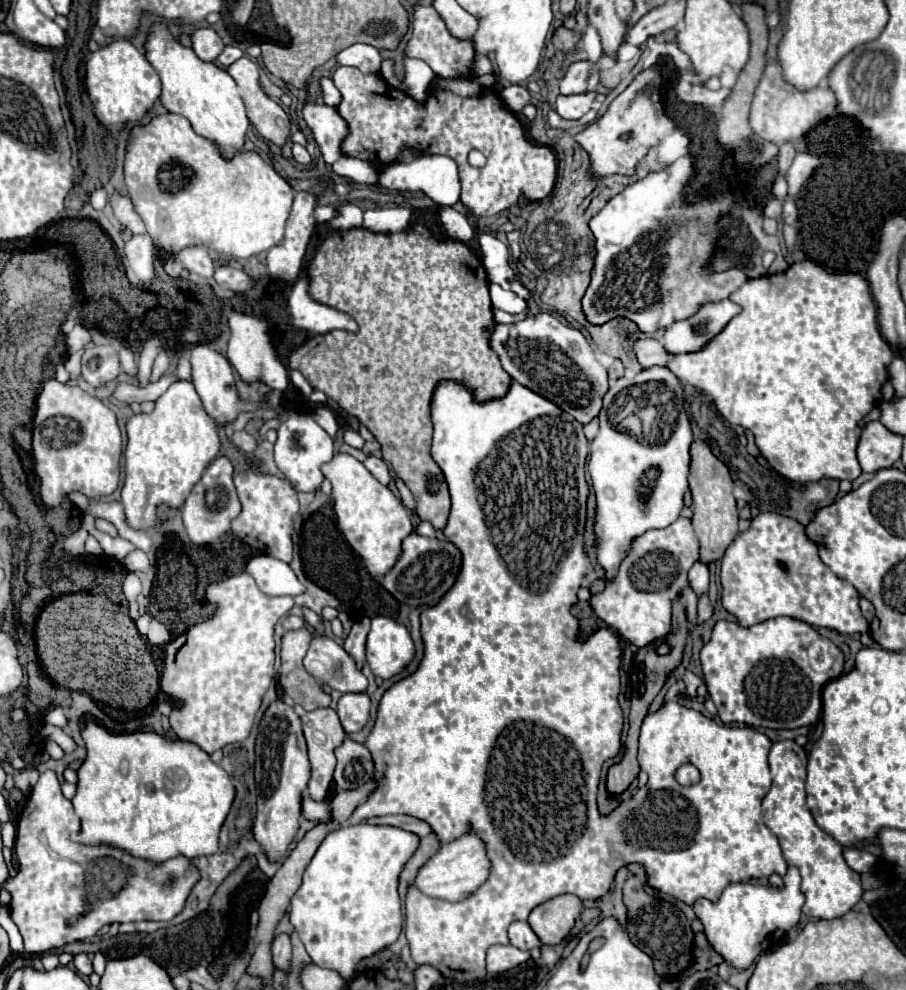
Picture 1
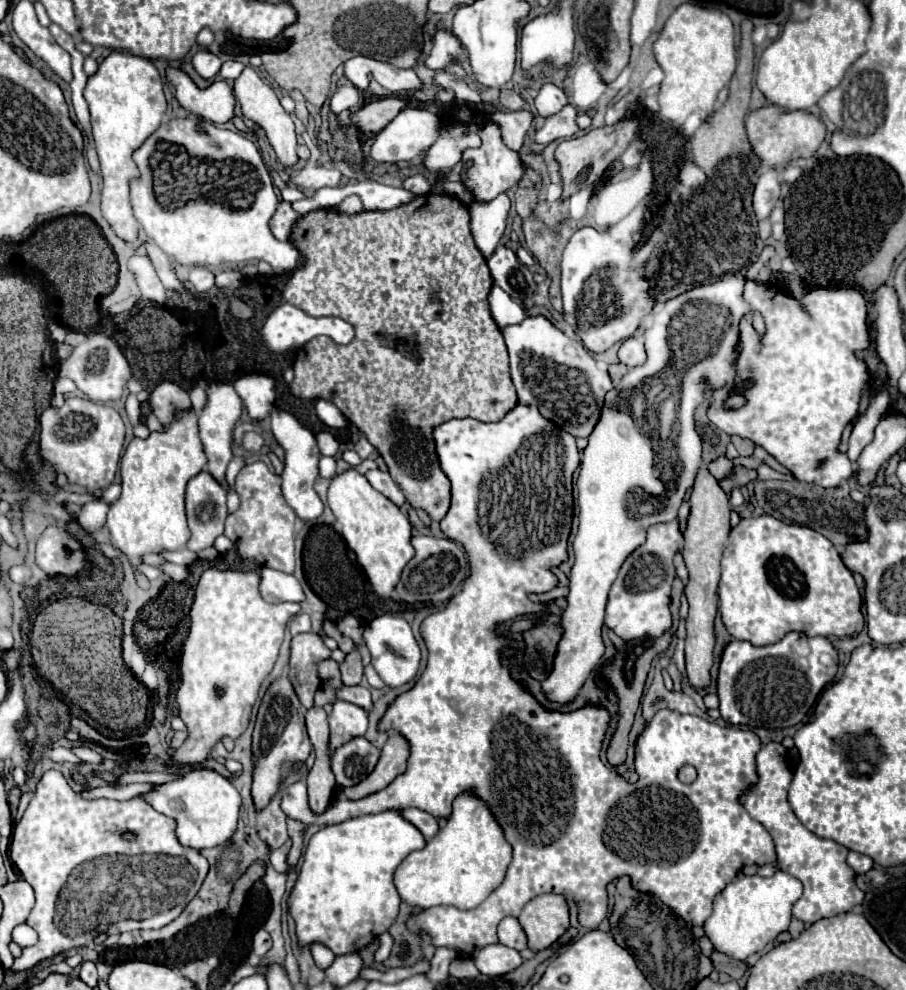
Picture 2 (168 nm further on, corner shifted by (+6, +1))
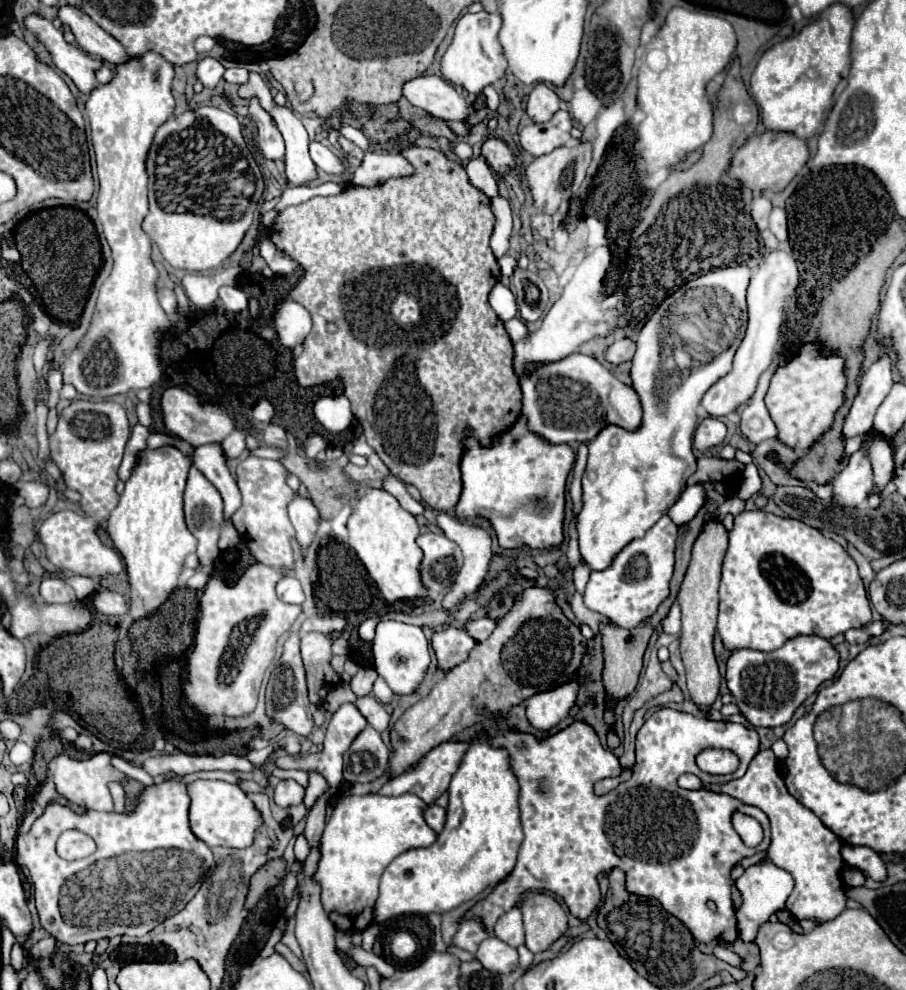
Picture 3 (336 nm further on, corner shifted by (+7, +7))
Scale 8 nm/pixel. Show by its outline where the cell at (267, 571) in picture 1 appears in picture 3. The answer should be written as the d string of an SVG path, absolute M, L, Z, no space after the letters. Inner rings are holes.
M286 574L278 584L276 584L276 594L280 600L284 602L290 602L290 604L302 604L304 602L304 592L302 592L302 586L300 582Z

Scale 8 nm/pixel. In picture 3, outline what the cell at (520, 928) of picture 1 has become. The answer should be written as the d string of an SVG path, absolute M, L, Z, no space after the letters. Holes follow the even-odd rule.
M512 908L506 914L502 914L494 926L494 934L514 948L524 944L524 928L522 928L520 908Z

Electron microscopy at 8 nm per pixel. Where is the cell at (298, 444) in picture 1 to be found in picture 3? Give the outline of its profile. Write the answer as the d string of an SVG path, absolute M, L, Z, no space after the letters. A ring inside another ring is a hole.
M296 494L296 498L288 504L288 514L290 514L292 526L296 528L296 540L298 540L300 548L306 548L312 542L316 528L320 524L318 508L314 506L314 502L308 496Z

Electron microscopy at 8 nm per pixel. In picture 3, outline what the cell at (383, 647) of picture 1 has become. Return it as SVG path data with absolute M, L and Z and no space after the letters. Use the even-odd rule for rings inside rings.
M382 620L376 626L376 636L372 640L374 666L378 676L382 676L394 694L410 694L416 690L418 682L424 678L426 668L430 664L428 640L420 626L398 622L398 620Z

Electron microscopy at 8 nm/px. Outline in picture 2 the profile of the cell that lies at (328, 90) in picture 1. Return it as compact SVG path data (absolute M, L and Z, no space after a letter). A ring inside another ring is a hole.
M341 86L341 88L337 88L335 96L331 98L331 112L337 118L343 110L347 110L351 106L357 106L357 104L359 106L363 104L363 98L361 98L359 90L355 86Z

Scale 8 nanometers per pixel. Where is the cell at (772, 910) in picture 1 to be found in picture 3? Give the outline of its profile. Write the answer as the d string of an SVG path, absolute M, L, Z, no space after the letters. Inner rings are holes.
M766 862L764 866L750 866L744 870L744 874L736 880L736 890L742 896L742 906L736 908L736 928L738 938L742 942L754 942L756 934L760 932L760 926L770 920L772 914L786 910L786 900L794 890L794 878L786 870L780 870L772 862Z

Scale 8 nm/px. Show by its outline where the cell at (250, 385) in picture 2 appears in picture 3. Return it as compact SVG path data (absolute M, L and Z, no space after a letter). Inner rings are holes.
M258 398L256 404L252 406L252 412L250 414L252 414L254 420L258 420L262 424L270 424L270 420L274 416L274 406L266 398Z

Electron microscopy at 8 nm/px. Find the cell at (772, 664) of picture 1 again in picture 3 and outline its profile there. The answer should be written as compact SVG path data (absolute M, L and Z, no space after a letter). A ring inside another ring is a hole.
M796 636L790 638L784 646L772 652L760 650L734 650L728 658L726 684L734 696L734 704L740 714L752 726L784 726L796 708L812 696L820 684L832 680L838 672L838 650L820 636Z

